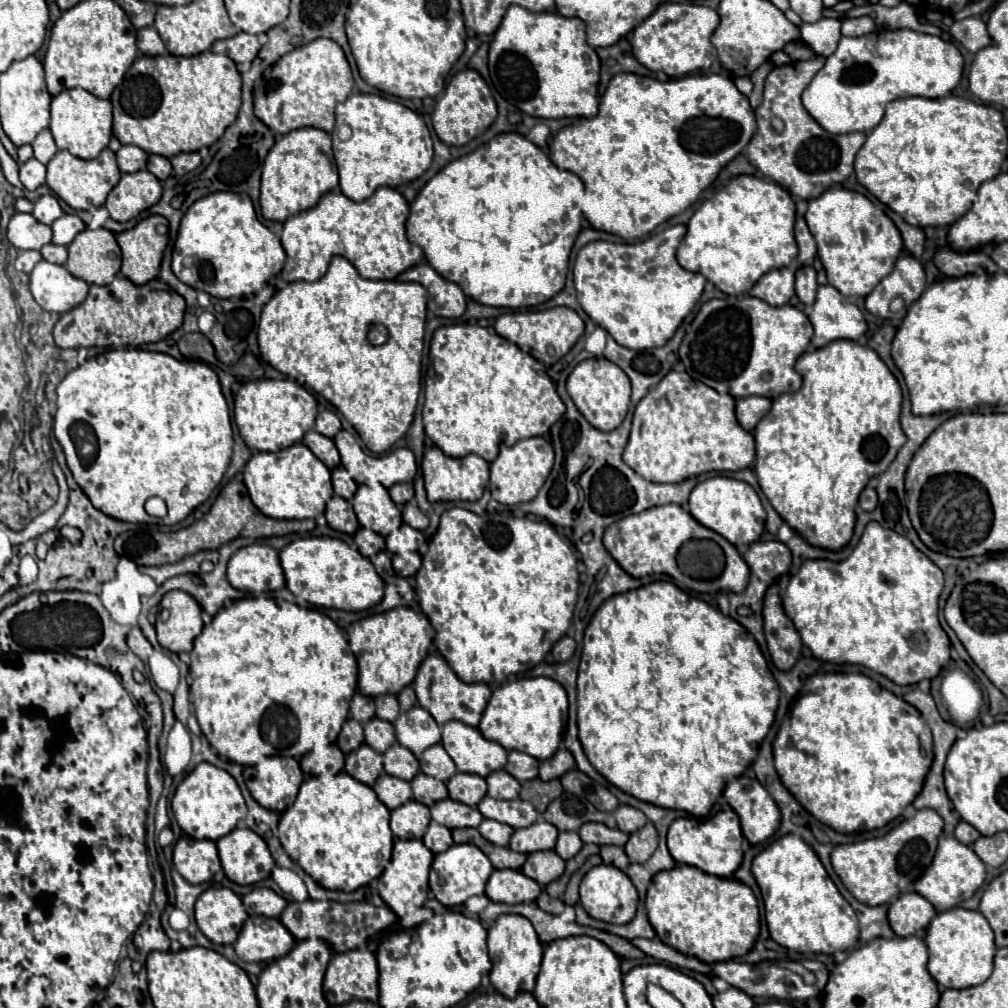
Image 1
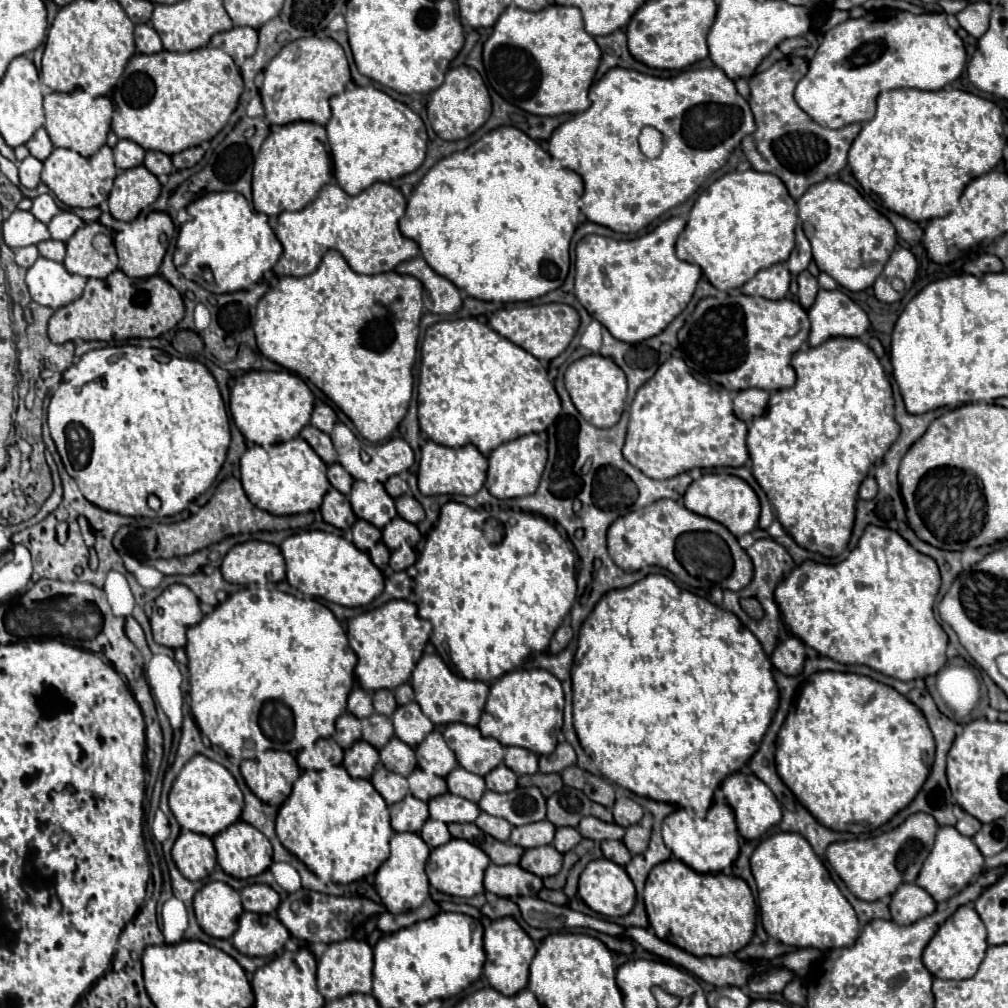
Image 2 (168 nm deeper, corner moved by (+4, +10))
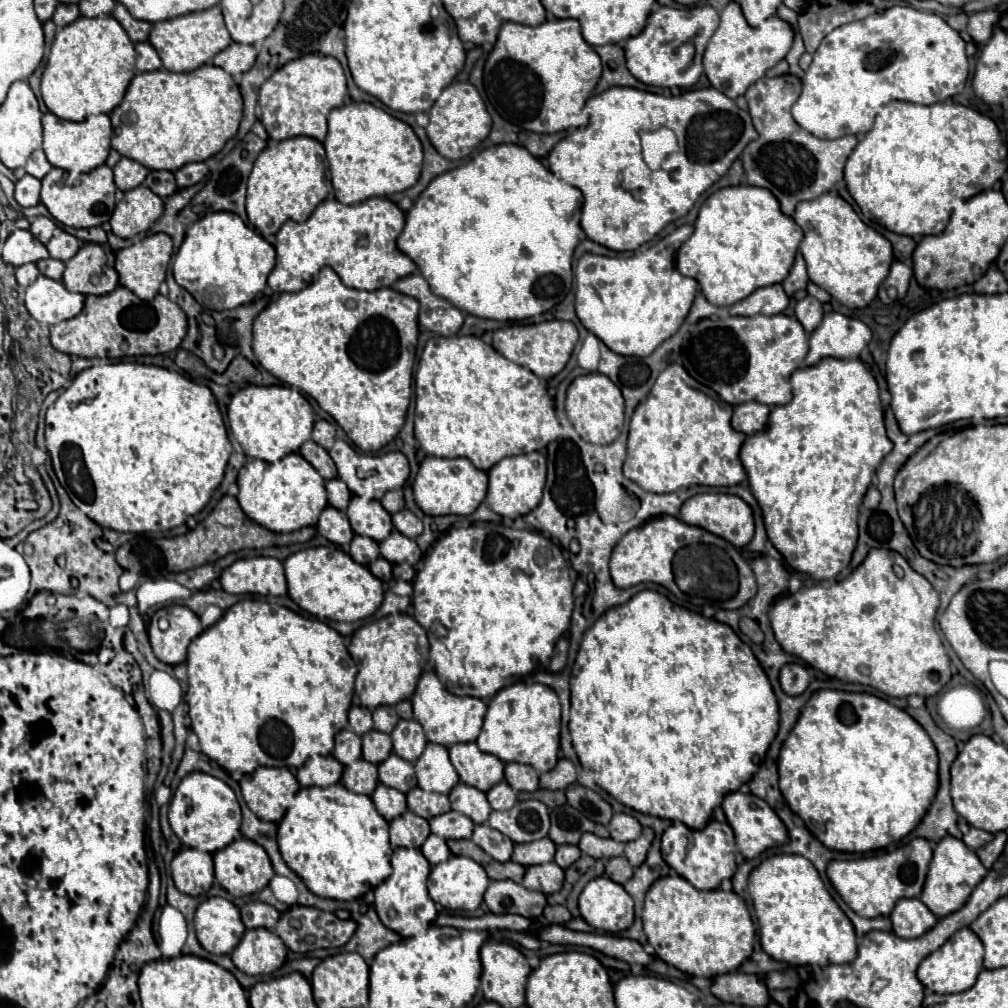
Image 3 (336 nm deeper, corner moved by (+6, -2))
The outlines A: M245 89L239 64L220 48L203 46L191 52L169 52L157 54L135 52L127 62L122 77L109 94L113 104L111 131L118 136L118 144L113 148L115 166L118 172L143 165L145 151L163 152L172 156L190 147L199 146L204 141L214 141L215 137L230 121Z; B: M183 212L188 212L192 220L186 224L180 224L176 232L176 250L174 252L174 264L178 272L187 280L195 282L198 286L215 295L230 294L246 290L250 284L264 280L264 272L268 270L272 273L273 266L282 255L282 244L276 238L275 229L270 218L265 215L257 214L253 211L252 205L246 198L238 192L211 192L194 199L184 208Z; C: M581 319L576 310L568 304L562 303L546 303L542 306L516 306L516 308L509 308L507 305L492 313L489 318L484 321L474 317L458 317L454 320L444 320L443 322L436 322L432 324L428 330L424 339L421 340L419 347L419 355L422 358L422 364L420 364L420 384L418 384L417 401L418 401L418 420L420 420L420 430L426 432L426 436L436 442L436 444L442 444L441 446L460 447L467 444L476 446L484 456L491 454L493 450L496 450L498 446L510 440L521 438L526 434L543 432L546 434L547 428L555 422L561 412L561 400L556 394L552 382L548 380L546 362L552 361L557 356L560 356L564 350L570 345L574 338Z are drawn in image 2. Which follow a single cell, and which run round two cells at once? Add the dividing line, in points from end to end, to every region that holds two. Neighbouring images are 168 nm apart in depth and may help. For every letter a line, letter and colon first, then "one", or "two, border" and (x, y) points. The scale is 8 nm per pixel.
A: two, border (119, 139), (131, 139), (144, 151)
B: one
C: two, border (485, 322), (501, 335), (523, 347), (544, 362)

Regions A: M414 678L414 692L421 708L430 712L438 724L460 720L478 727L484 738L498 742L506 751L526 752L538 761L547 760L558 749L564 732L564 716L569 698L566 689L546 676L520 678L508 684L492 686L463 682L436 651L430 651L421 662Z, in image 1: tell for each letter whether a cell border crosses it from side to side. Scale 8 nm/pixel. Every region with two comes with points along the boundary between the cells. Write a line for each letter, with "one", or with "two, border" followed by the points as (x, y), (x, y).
A: two, border (493, 688), (487, 704), (481, 713), (478, 726)

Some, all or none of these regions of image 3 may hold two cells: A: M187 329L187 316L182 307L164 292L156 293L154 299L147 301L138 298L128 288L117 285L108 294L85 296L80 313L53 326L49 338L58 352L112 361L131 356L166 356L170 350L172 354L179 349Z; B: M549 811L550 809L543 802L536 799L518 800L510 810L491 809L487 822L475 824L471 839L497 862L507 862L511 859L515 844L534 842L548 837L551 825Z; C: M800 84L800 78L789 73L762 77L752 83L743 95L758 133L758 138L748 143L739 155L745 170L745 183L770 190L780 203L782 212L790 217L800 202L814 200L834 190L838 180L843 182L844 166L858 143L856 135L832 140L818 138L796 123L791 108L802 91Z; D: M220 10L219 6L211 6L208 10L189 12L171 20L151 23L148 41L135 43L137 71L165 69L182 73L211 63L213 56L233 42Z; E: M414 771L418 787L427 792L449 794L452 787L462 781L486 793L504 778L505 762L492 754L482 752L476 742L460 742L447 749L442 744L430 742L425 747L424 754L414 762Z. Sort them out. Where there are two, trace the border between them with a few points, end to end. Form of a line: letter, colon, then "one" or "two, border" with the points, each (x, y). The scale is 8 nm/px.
A: one
B: two, border (486, 822), (507, 835), (515, 843)
C: one
D: two, border (149, 40), (149, 43), (159, 56), (163, 68)
E: two, border (447, 749), (450, 763), (461, 780)

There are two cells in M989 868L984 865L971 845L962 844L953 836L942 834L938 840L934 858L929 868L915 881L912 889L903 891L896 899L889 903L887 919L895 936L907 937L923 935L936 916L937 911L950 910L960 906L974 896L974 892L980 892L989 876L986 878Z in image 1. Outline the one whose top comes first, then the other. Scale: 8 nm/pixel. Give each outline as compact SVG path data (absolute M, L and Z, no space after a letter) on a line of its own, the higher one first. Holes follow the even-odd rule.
M942 834L929 868L915 881L912 890L924 896L937 911L950 910L966 903L962 900L972 898L976 890L977 894L982 890L989 880L989 876L986 878L986 871L989 872L989 868L972 850L971 845L962 844L955 837Z
M908 889L889 903L887 919L895 936L923 935L936 916L933 904L918 892Z

